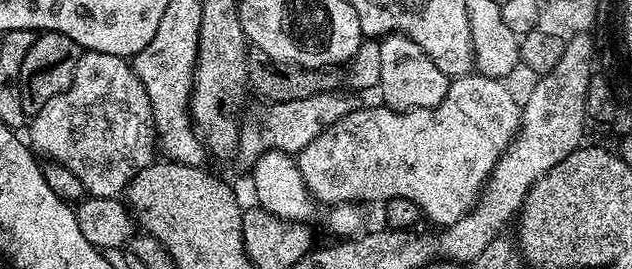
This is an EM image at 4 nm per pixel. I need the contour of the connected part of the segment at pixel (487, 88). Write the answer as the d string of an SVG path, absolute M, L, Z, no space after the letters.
M470 72L450 81L446 98L437 107L395 111L384 104L362 105L315 136L315 140L296 155L303 184L307 184L310 194L321 204L384 204L393 198L402 198L414 202L422 215L434 222L434 227L455 224L455 220L477 203L489 174L521 126L521 106L505 85L500 78Z

